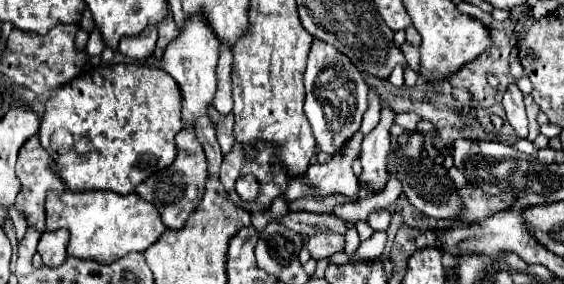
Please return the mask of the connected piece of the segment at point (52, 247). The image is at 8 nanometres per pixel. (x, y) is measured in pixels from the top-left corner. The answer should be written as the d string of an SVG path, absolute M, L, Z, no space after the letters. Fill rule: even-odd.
M45 231L43 233L43 237L37 245L37 253L41 255L41 259L47 267L59 267L67 259L65 243L67 243L65 231Z

